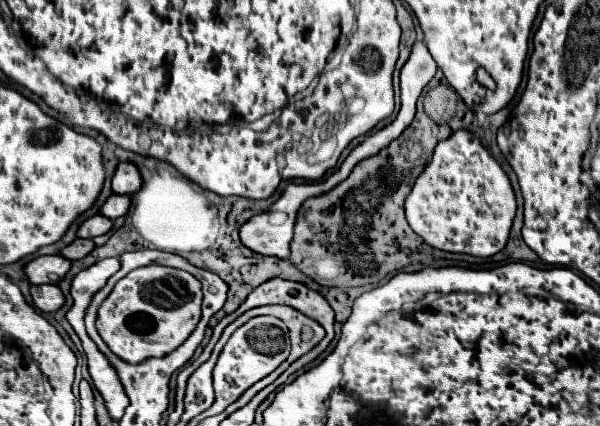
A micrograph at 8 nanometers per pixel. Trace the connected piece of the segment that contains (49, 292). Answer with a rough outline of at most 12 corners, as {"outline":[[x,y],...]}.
{"outline":[[32,285],[34,305],[54,313],[64,305],[58,285]]}

